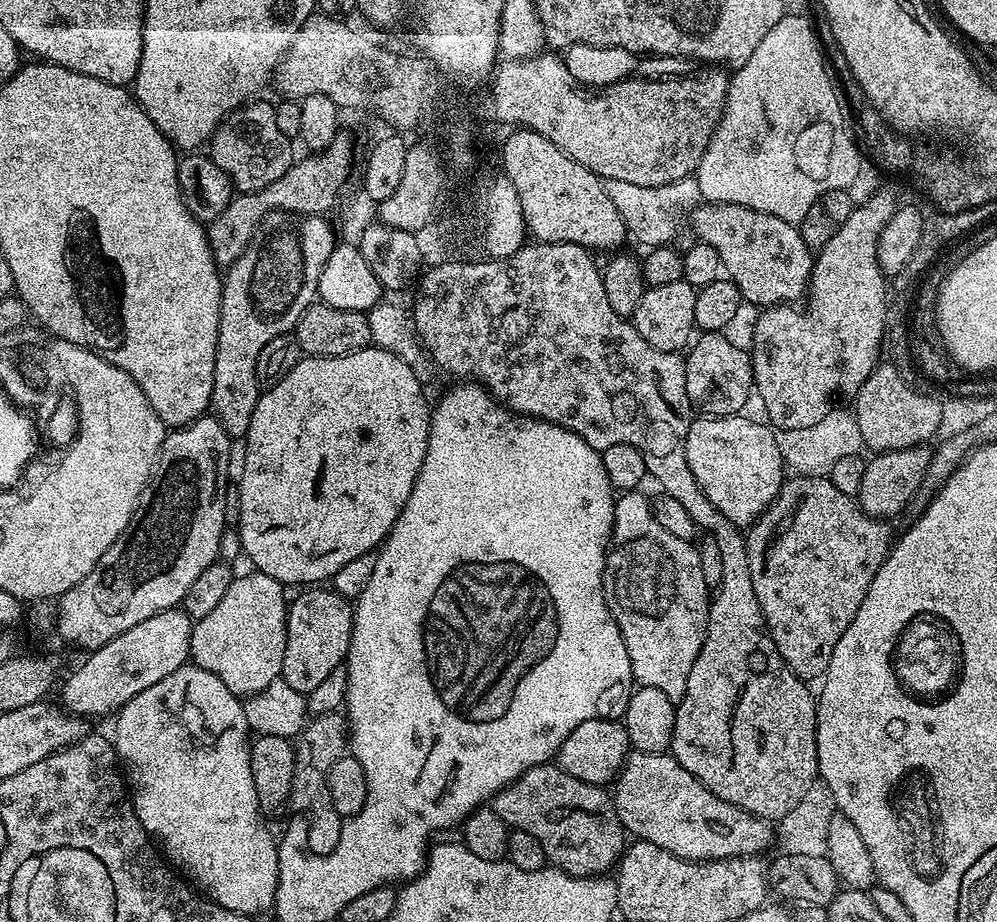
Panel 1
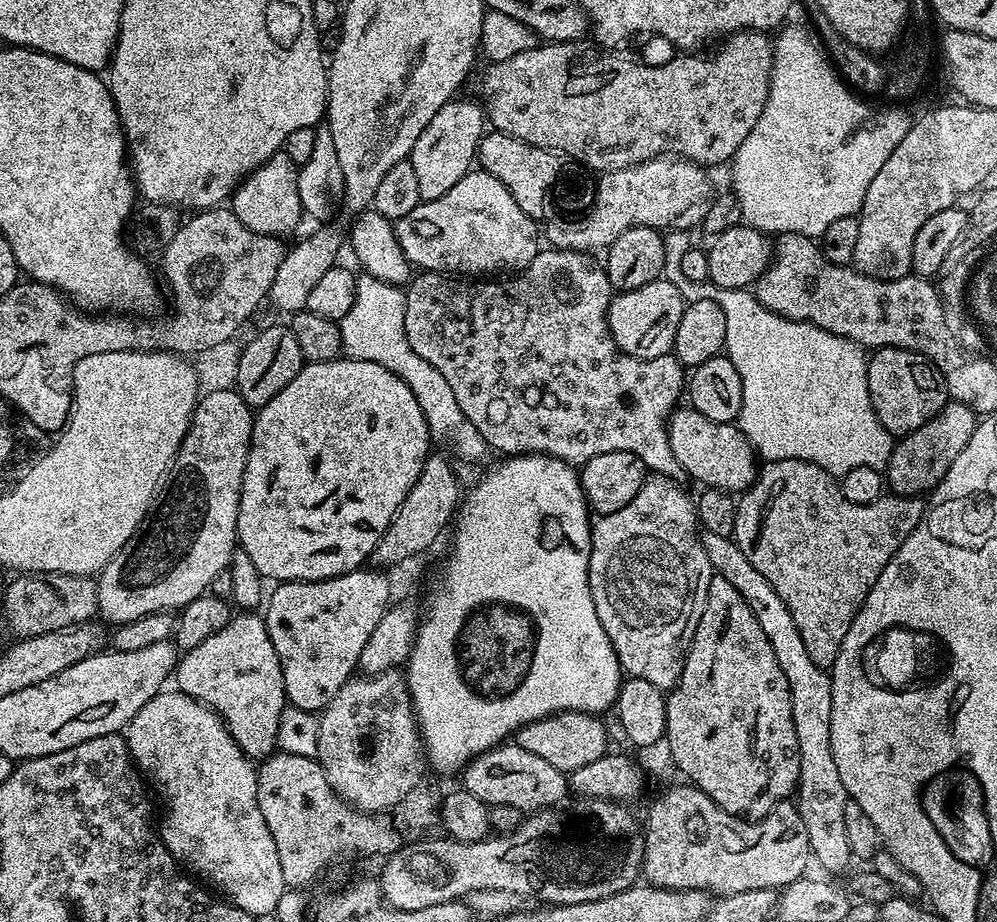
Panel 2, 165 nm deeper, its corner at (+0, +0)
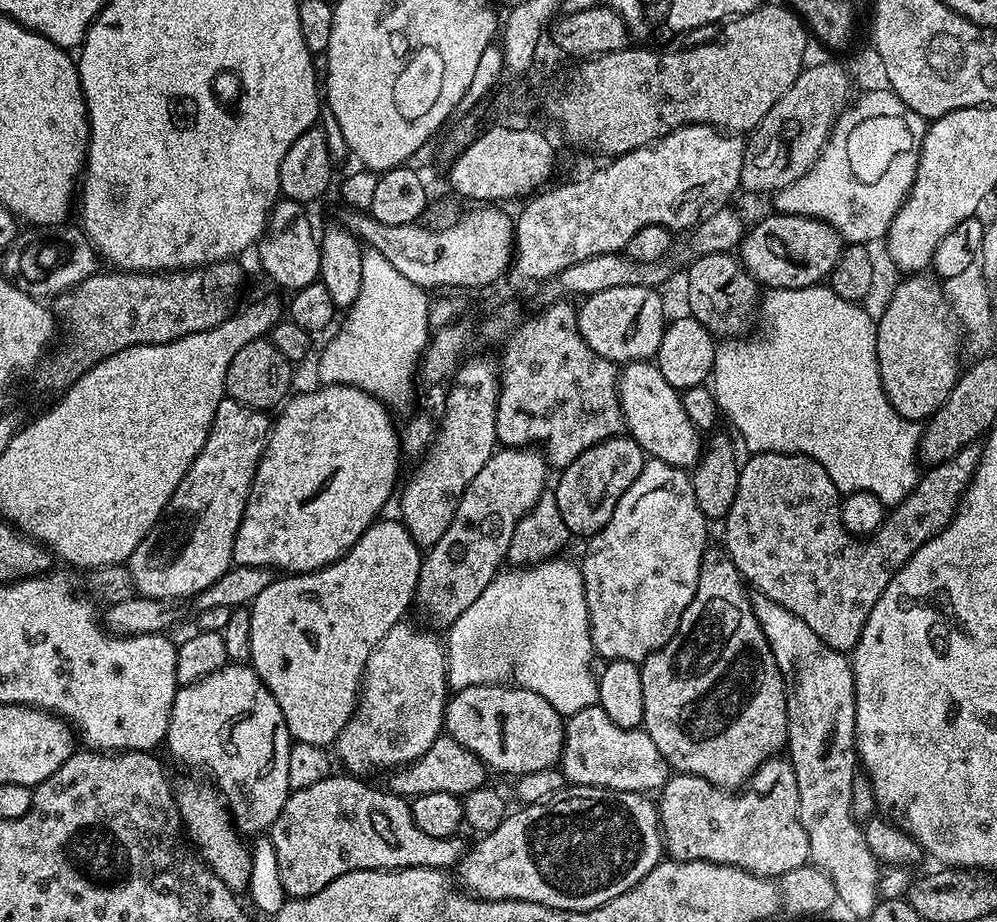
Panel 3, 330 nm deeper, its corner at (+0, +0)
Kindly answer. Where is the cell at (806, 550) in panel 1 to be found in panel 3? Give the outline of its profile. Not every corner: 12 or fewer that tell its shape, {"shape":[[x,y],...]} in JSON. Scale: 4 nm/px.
{"shape":[[981,445],[867,538],[809,456],[743,461],[722,521],[759,595],[855,648],[890,578],[956,517]]}

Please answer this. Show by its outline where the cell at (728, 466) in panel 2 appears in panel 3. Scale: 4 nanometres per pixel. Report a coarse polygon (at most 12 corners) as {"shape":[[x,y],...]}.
{"shape":[[655,362],[619,369],[627,435],[691,470],[702,433]]}

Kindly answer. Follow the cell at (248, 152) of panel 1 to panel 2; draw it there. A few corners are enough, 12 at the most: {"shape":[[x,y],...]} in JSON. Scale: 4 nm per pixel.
{"shape":[[283,150],[230,197],[238,222],[287,237],[304,212],[298,165]]}

